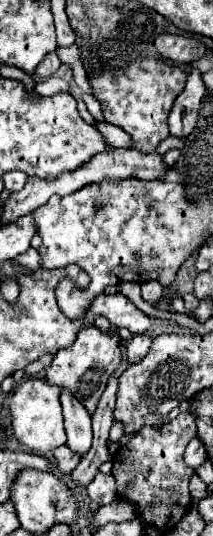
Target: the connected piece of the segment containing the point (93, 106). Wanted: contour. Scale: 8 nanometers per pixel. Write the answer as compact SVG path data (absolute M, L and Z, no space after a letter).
M83 93L83 101L85 101L85 105L87 105L87 111L89 111L97 121L106 122L103 113L101 113L101 105L99 105L99 101L97 101L91 93Z

